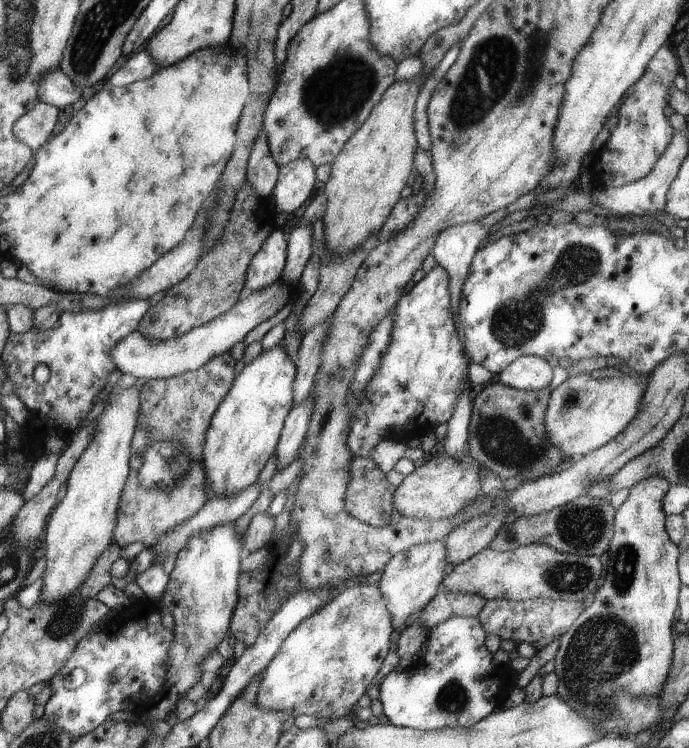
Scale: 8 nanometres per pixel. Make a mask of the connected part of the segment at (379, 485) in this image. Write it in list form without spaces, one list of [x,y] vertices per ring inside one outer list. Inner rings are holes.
[[[352,459],[352,480],[348,482],[347,512],[356,520],[376,528],[384,528],[390,524],[392,512],[394,512],[394,496],[397,487],[388,482],[386,473],[372,459]]]

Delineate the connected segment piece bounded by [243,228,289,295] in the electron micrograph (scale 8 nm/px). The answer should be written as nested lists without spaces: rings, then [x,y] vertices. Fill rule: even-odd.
[[[280,228],[272,232],[262,250],[251,260],[244,295],[272,286],[280,280],[284,267],[287,266],[288,242],[287,235]]]

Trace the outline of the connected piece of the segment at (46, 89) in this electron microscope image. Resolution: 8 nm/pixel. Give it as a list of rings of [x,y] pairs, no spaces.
[[[58,67],[58,70],[44,76],[43,82],[39,84],[39,96],[44,103],[64,109],[82,97],[82,90]]]

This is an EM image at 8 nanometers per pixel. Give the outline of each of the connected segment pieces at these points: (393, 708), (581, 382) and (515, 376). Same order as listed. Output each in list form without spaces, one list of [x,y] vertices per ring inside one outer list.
[[[452,616],[450,620],[440,623],[427,633],[426,652],[420,658],[416,669],[403,672],[390,672],[378,683],[380,702],[383,713],[393,725],[420,729],[422,732],[440,730],[441,728],[470,728],[476,722],[490,716],[498,710],[498,699],[503,698],[508,682],[492,664],[492,655],[484,646],[486,631],[477,618]]]
[[[632,372],[598,380],[589,373],[568,376],[568,379],[551,392],[550,406],[546,410],[546,433],[552,446],[560,448],[566,458],[581,458],[589,452],[598,450],[615,439],[636,418],[647,392],[646,376]]]
[[[524,355],[499,372],[496,380],[514,389],[542,390],[552,382],[552,368],[544,357]]]

